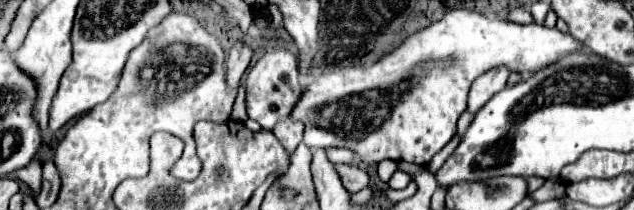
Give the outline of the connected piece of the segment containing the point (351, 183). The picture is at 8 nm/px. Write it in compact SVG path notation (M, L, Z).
M337 165L337 173L349 193L359 193L369 185L369 175L357 165Z

